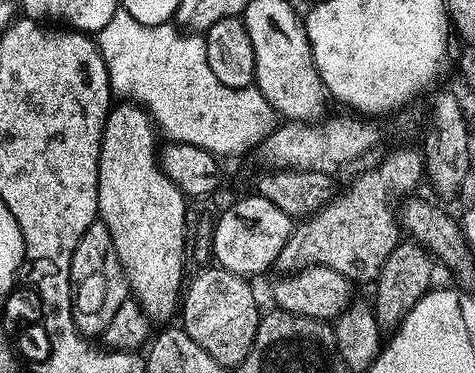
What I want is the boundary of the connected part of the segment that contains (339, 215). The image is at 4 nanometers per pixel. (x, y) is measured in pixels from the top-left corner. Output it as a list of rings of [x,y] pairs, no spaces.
[[[375,178],[375,180],[370,180],[367,184],[362,184],[359,188],[354,188],[351,190],[347,196],[341,198],[336,198],[332,200],[329,204],[326,204],[325,207],[321,208],[320,211],[314,213],[313,216],[303,219],[301,221],[302,224],[293,229],[291,231],[290,237],[288,238],[288,242],[284,242],[284,250],[280,250],[280,258],[278,259],[276,268],[277,271],[282,271],[286,273],[282,274],[297,274],[302,272],[306,268],[327,268],[328,270],[336,270],[336,274],[340,274],[345,280],[349,280],[353,282],[355,285],[358,284],[366,284],[368,285],[371,282],[376,281],[378,279],[378,275],[381,273],[381,268],[384,266],[385,260],[388,258],[390,254],[392,254],[393,250],[397,245],[400,243],[400,237],[398,237],[398,230],[400,234],[400,224],[399,221],[396,219],[394,221],[394,216],[390,213],[390,208],[388,205],[382,201],[382,187],[384,187],[383,181],[381,179]]]

